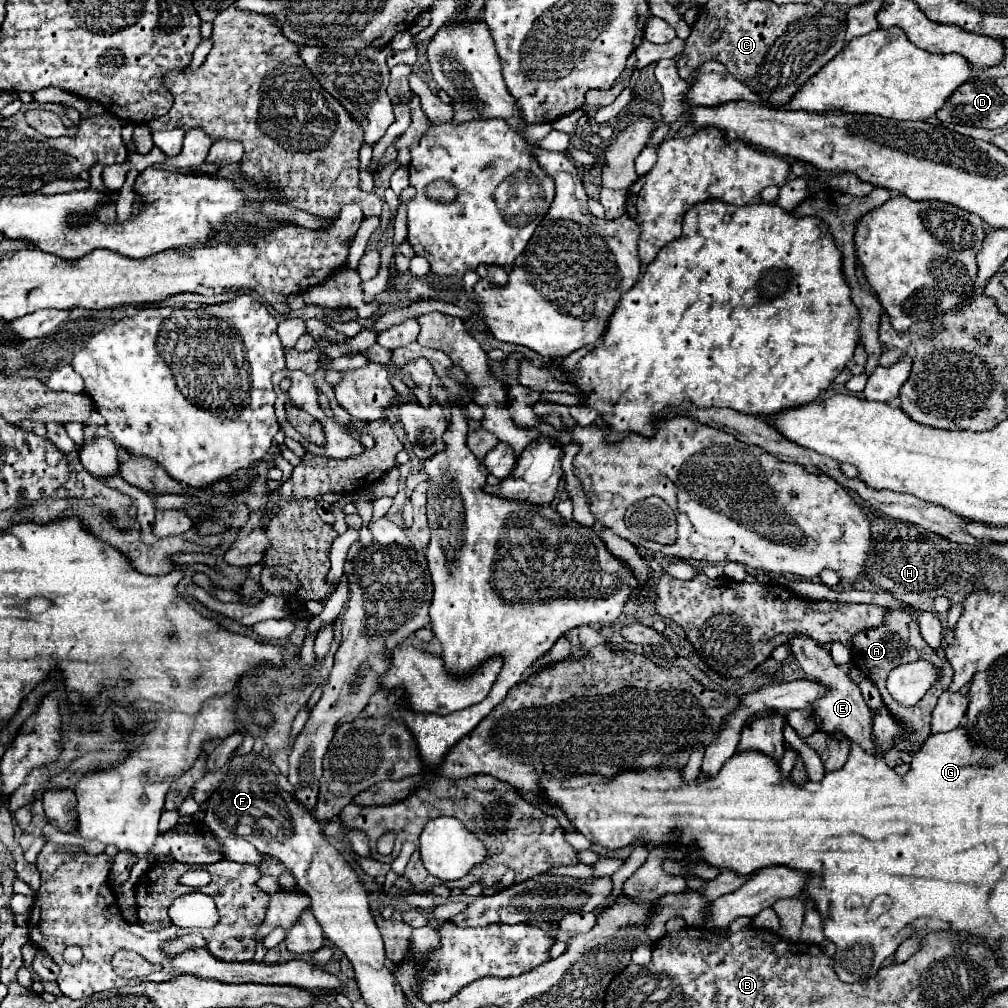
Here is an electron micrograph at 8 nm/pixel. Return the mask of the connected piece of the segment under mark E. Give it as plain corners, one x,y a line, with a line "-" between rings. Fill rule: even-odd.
794,636
792,642
790,642
790,648
796,656
796,660
800,662
802,670
808,674
808,676
814,676
818,684
826,686
828,692
818,698
814,702
814,716
816,716
816,722
820,724
822,730
840,730
844,732
852,742
860,744
864,750
872,752
874,750
874,742
872,742
872,720
870,720
870,708
866,706
862,694
860,694
860,688
856,682
852,682
852,678
848,676
848,672
854,668
852,662
844,664
844,666
838,666
834,664
830,652
822,646
818,646
814,640
810,640
808,636

